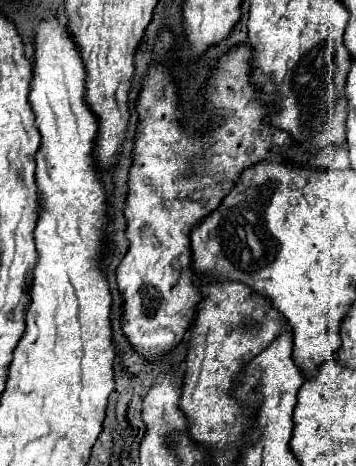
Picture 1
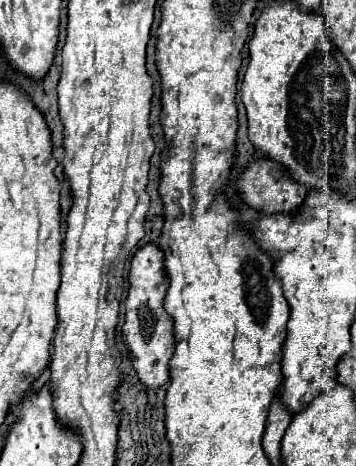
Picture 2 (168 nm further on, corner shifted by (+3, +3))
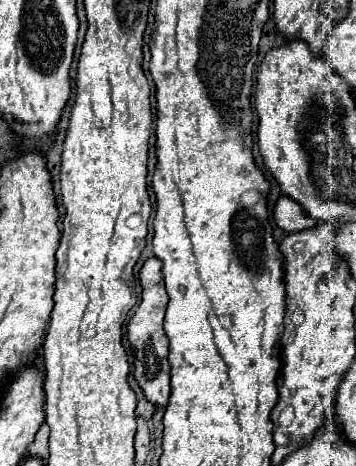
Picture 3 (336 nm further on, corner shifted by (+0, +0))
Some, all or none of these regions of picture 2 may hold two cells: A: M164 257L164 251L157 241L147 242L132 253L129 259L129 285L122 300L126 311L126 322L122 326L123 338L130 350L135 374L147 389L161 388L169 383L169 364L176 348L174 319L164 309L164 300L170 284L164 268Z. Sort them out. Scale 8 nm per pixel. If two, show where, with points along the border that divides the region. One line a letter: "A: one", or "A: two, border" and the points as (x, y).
A: one

